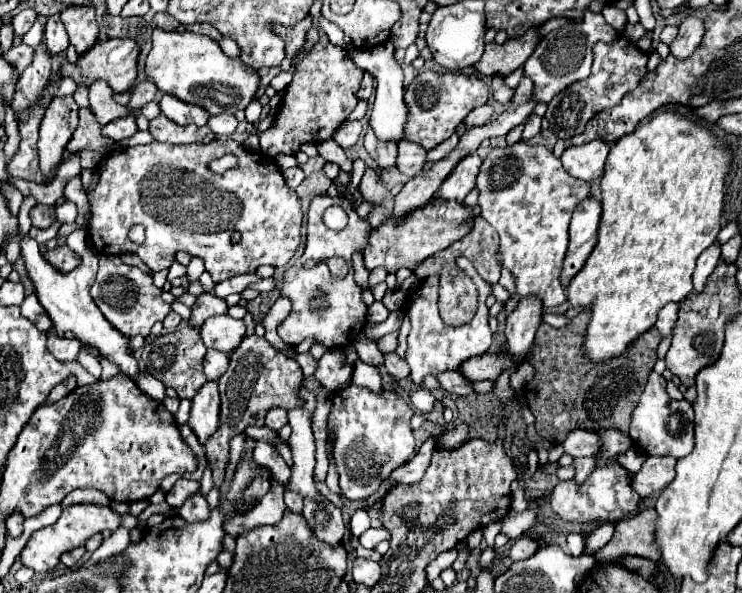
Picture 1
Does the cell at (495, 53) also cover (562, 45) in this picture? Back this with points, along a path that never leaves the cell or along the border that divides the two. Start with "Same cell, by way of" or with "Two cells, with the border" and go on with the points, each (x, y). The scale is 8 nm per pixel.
Two cells, with the border (523, 67), (525, 65), (525, 62), (527, 62), (527, 60), (531, 57), (531, 54), (533, 54), (534, 49), (540, 42), (540, 39)

